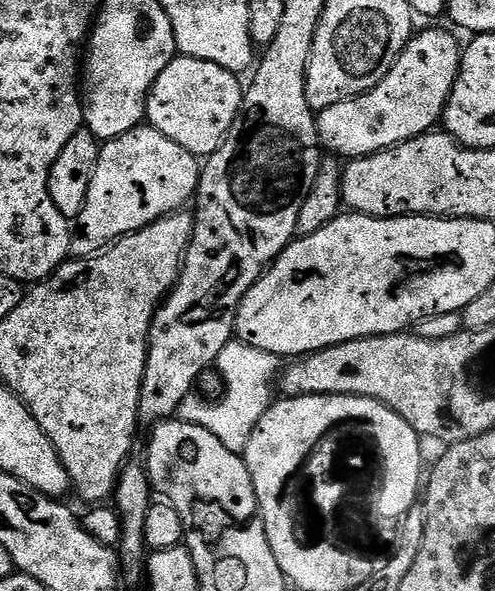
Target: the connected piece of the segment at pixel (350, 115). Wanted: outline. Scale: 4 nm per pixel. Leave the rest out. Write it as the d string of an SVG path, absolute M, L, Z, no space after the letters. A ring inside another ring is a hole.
M446 29L415 32L388 75L384 75L376 87L358 97L332 103L332 107L317 114L319 142L339 158L353 159L391 149L402 141L431 132L441 122L442 112L458 78L462 54L457 39Z

